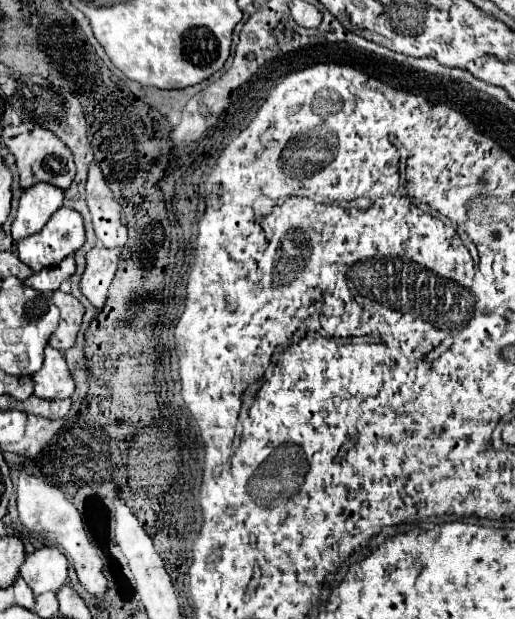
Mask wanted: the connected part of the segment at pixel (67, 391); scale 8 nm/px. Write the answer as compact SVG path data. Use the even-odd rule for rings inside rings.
M51 346L45 348L45 364L39 372L33 374L35 396L39 398L71 398L75 392L75 382L67 368L63 354Z

